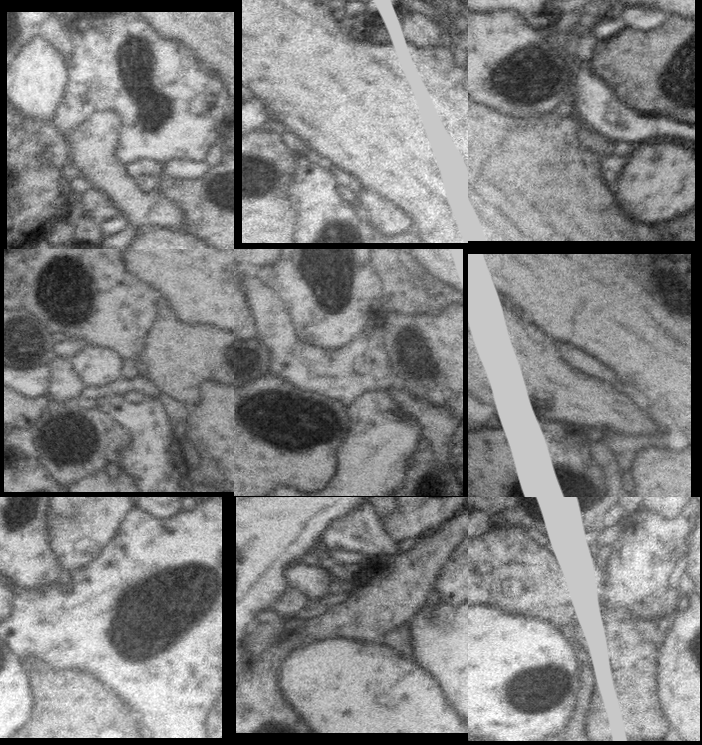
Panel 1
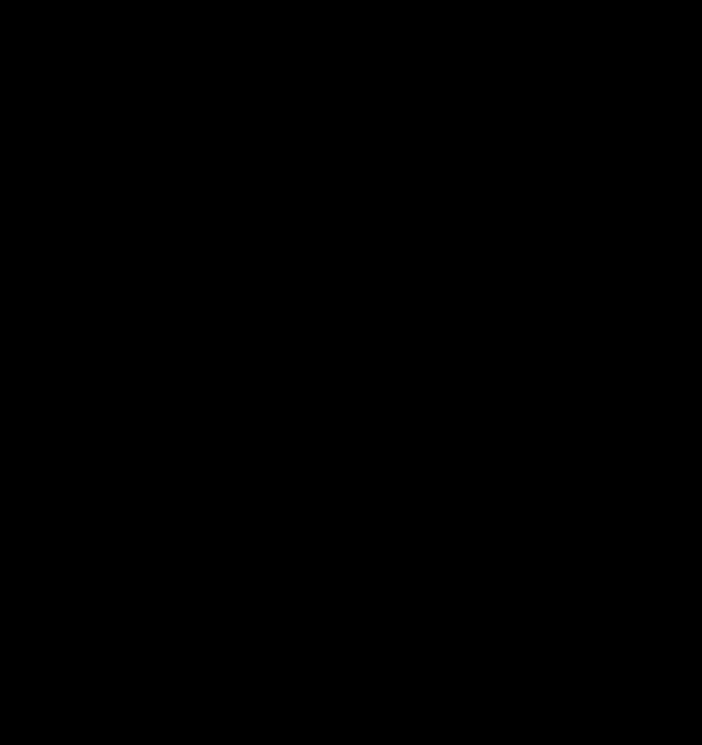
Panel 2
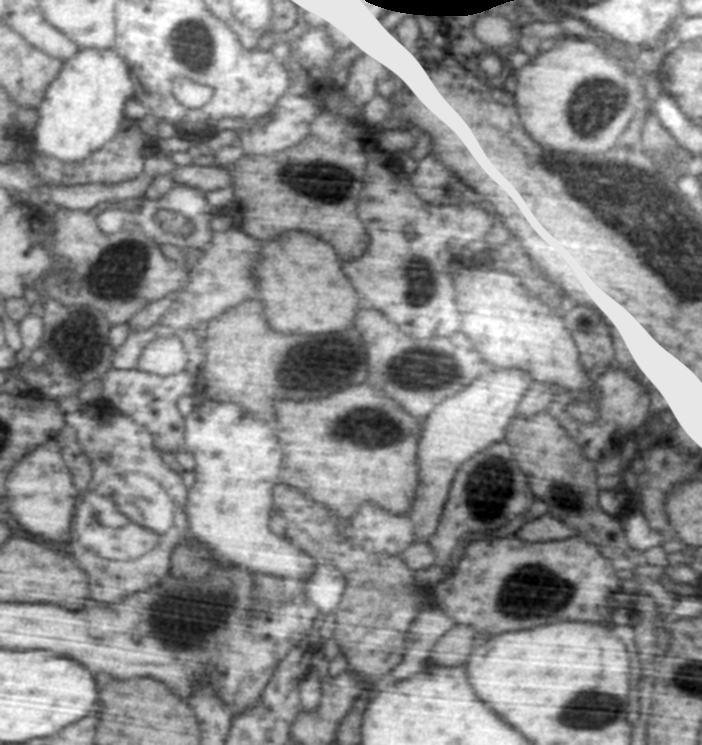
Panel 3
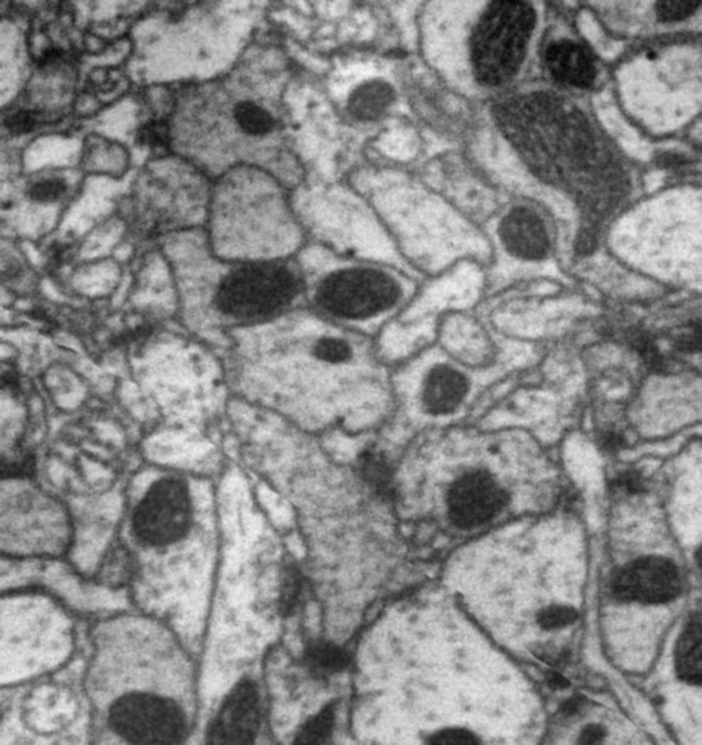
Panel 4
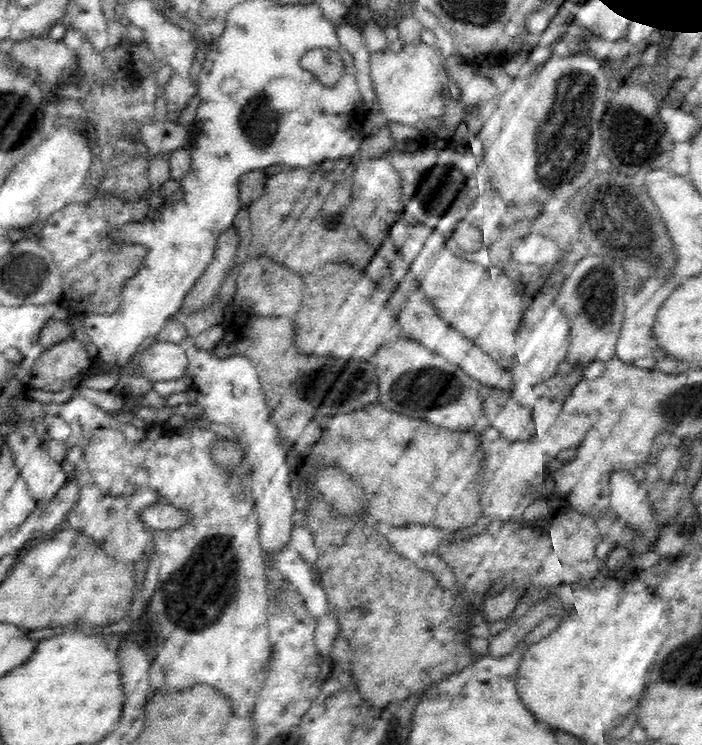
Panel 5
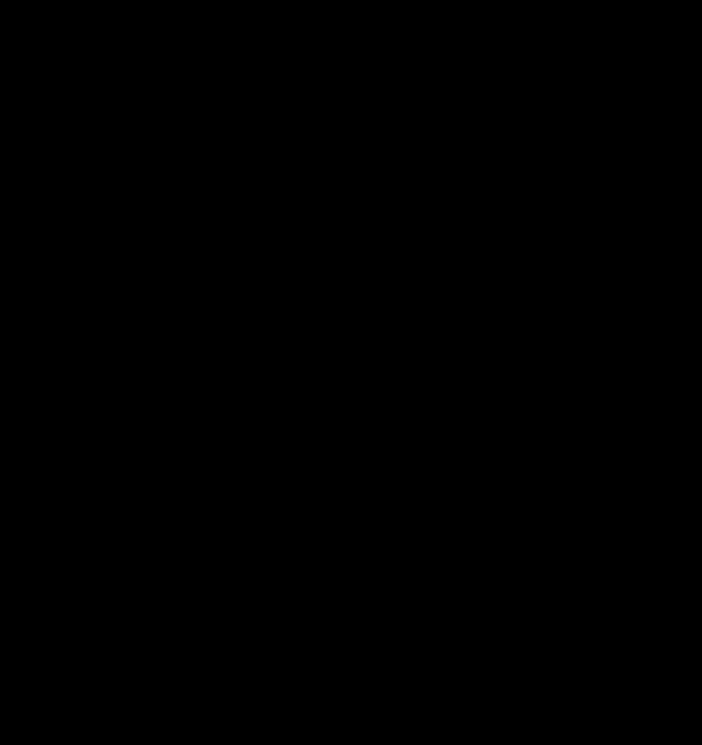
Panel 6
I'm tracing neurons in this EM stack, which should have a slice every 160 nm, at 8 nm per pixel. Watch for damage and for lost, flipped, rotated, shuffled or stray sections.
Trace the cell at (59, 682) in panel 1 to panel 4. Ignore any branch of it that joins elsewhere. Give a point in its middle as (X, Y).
(142, 685)

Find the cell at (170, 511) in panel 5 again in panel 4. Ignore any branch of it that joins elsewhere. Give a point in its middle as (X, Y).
(182, 385)

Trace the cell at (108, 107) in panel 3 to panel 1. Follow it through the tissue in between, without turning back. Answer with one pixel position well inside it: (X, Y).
(34, 84)

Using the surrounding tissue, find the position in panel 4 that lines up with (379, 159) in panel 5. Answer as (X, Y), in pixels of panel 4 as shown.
(306, 70)

